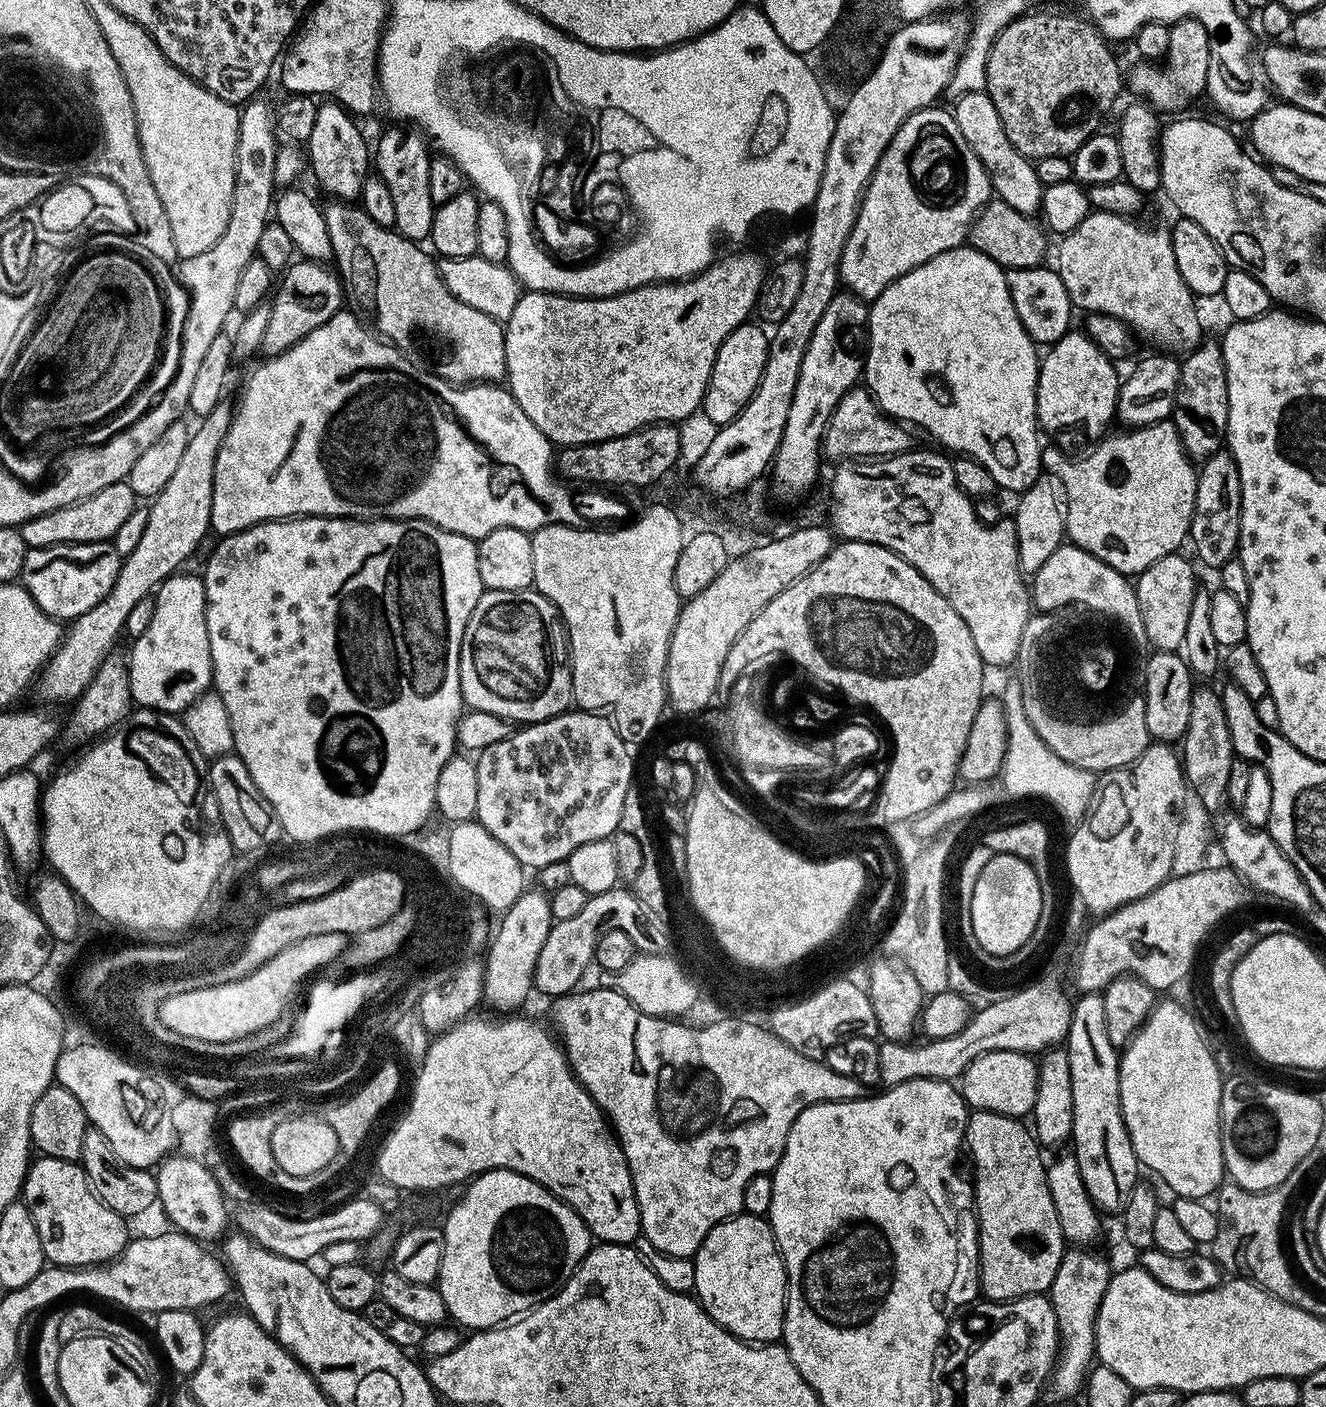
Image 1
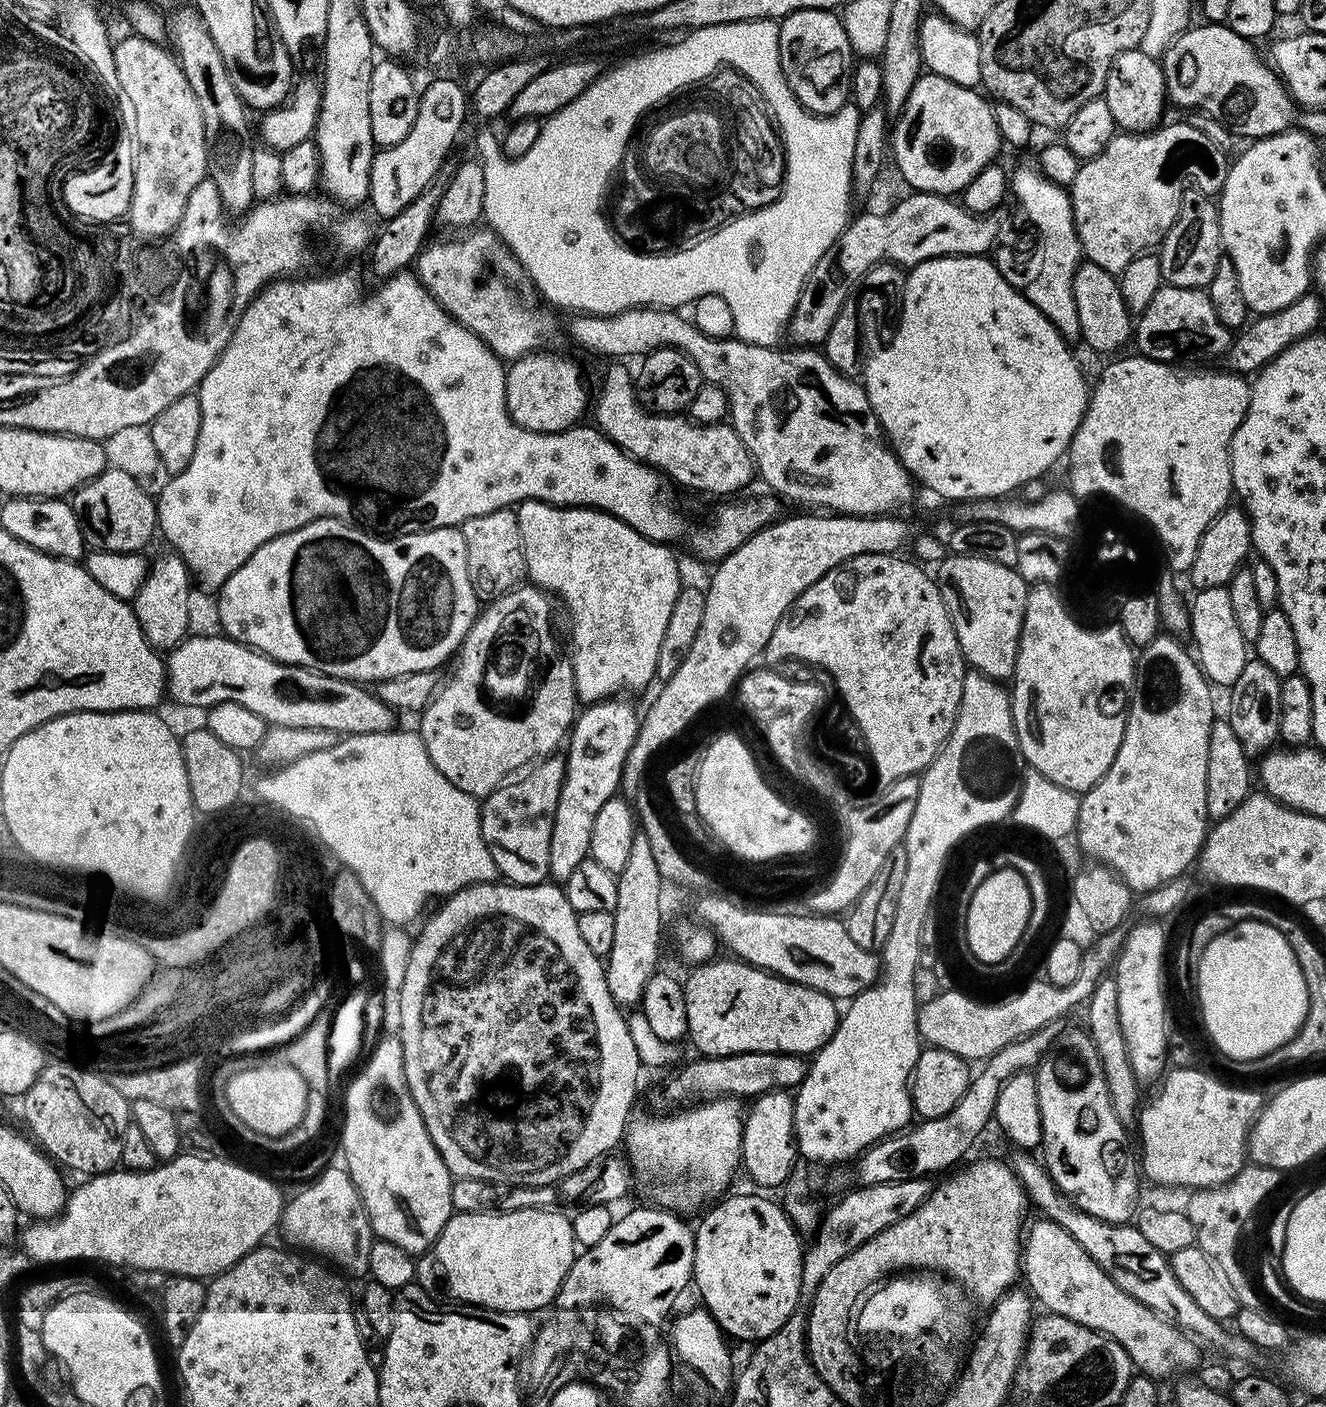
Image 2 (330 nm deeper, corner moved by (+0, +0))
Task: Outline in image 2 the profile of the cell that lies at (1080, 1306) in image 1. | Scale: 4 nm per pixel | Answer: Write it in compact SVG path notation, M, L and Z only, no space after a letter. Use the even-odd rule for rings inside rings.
M1087 1031L1067 1032L1056 1037L1056 1043L1034 1069L1038 1086L1038 1110L1042 1114L1042 1163L1061 1194L1070 1198L1076 1207L1111 1224L1126 1224L1133 1219L1138 1208L1136 1195L1140 1192L1141 1180L1138 1164L1133 1157L1132 1160L1128 1157L1124 1149L1126 1128L1114 1114L1114 1106L1106 1090L1106 1074L1102 1074L1094 1042Z

